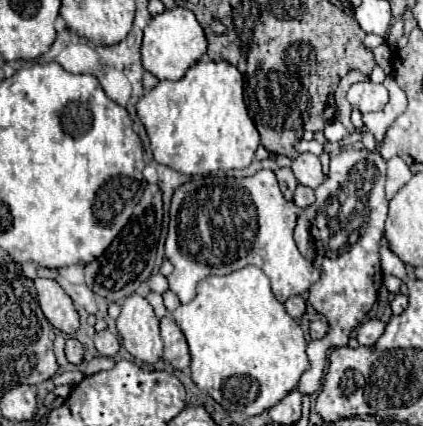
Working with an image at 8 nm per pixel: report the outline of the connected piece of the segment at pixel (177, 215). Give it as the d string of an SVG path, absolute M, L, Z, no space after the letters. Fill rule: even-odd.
M270 169L246 179L226 177L224 173L194 177L172 197L166 239L166 259L174 265L174 273L168 277L170 289L182 303L188 303L204 277L228 275L246 265L256 265L272 281L272 291L280 303L308 293L320 273L296 247L294 227L298 215L300 207L282 197Z

